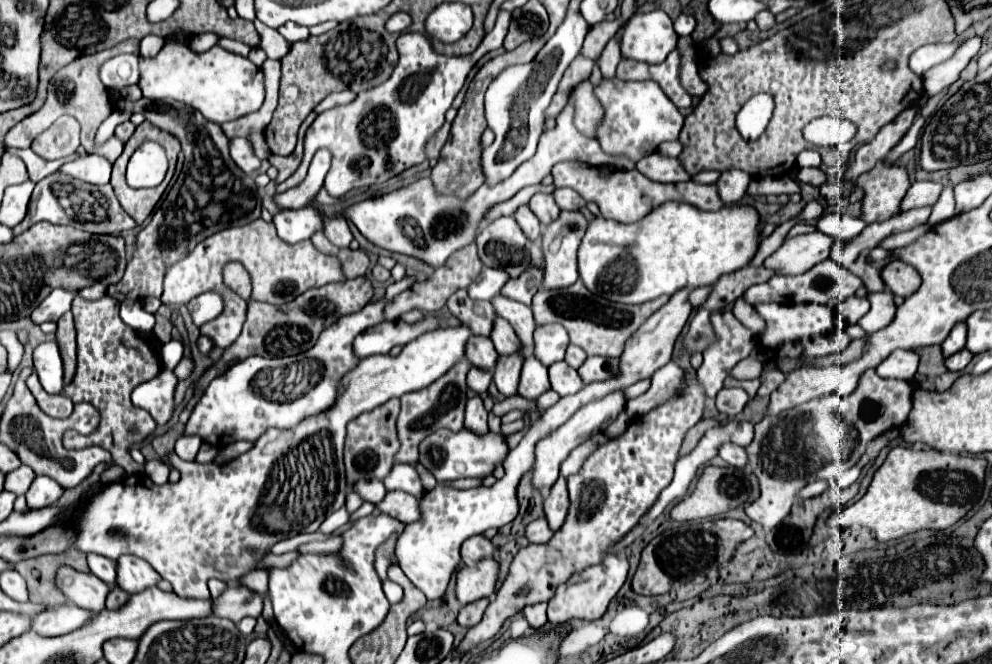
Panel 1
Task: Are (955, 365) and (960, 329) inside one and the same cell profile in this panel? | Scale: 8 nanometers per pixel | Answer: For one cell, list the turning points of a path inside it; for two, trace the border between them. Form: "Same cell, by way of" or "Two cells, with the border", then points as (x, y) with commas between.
Two cells, with the border (946, 357), (952, 356), (953, 354), (955, 354), (955, 352), (959, 352), (959, 350), (963, 350), (963, 348), (966, 348)

